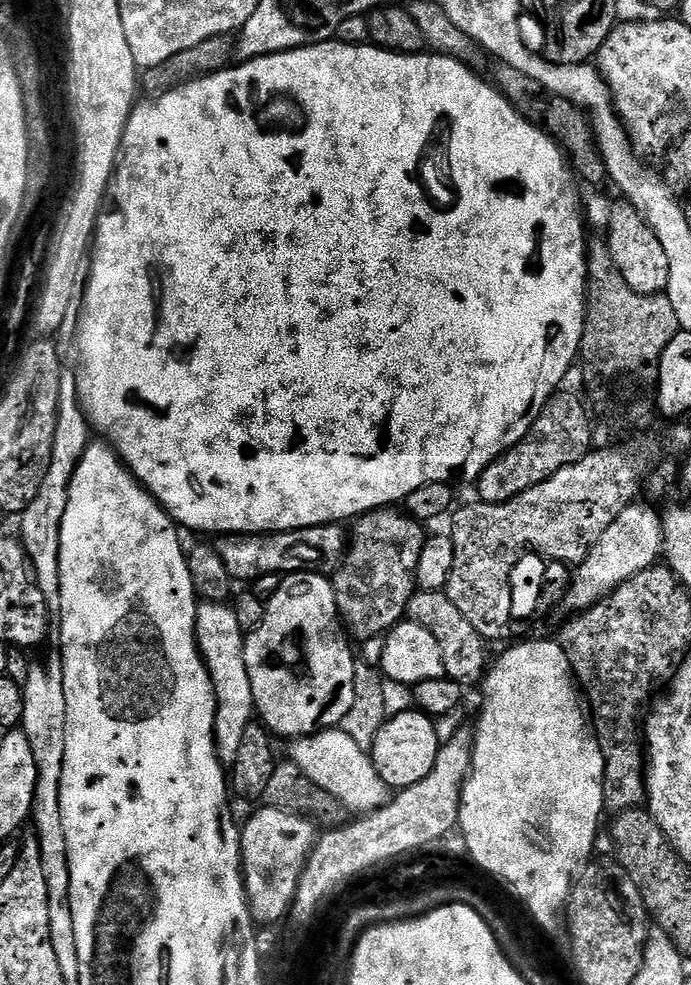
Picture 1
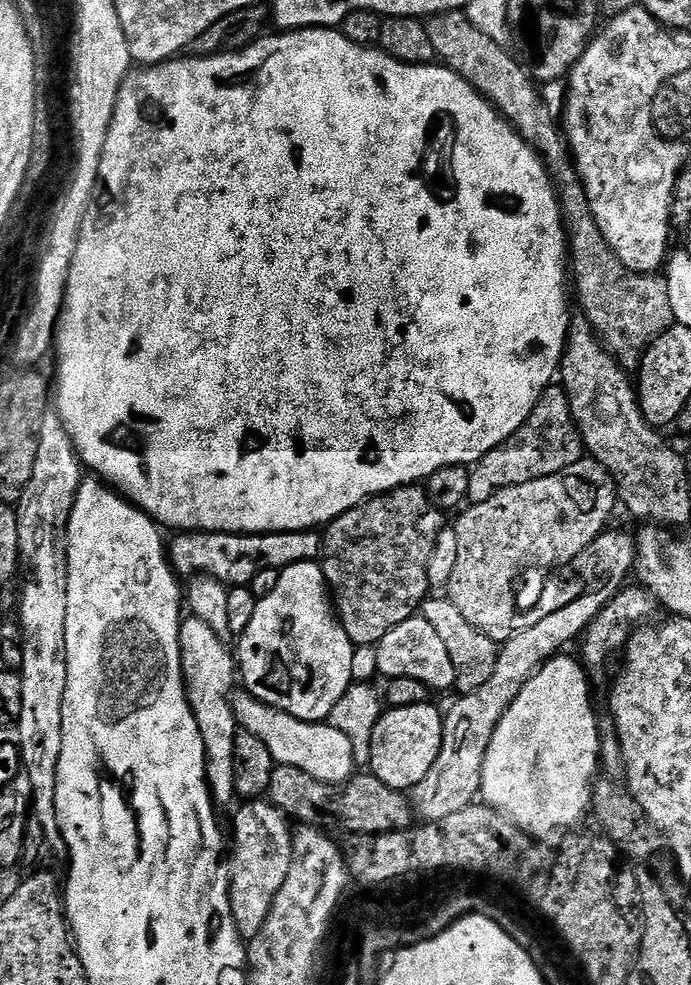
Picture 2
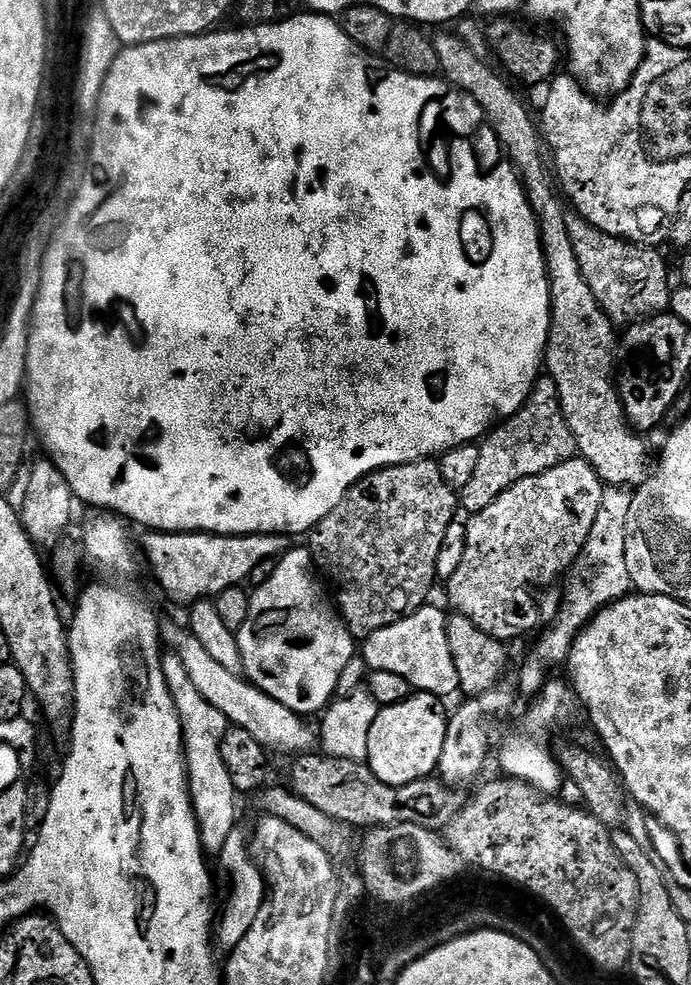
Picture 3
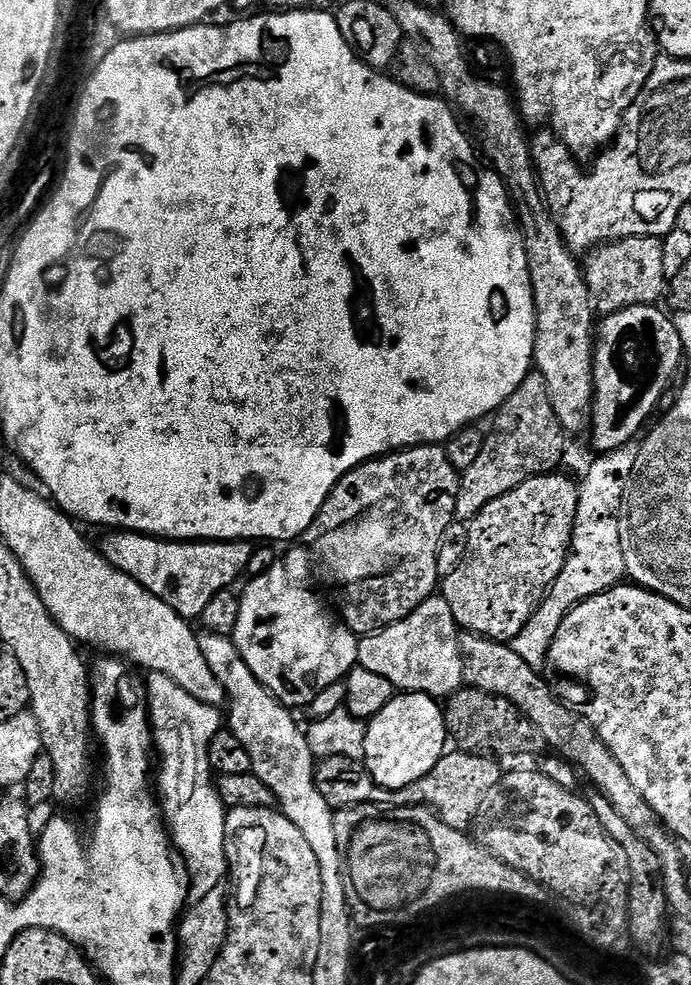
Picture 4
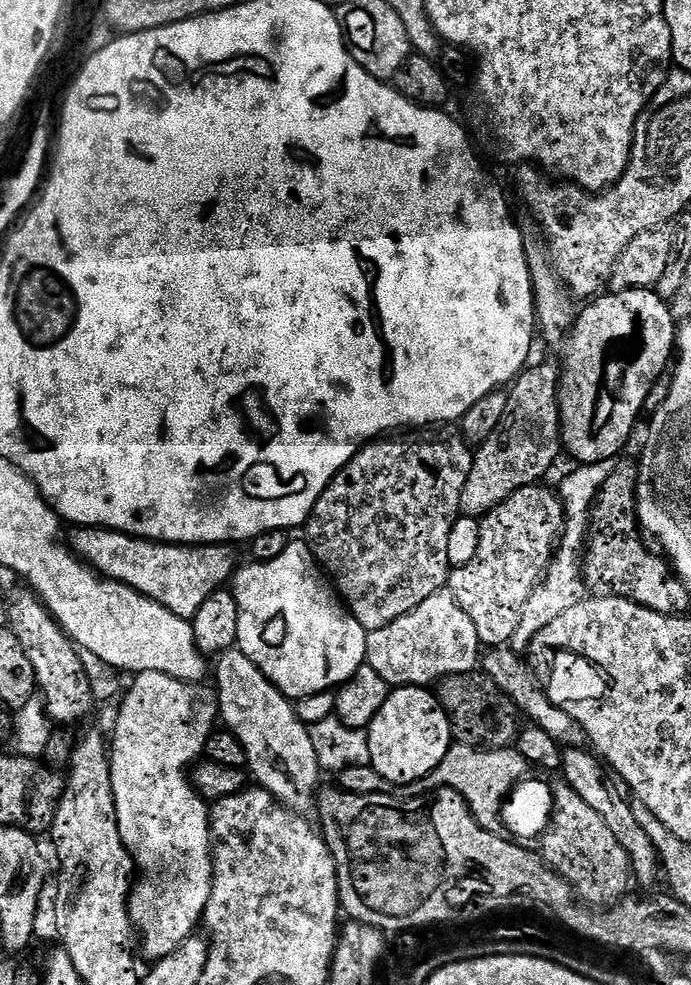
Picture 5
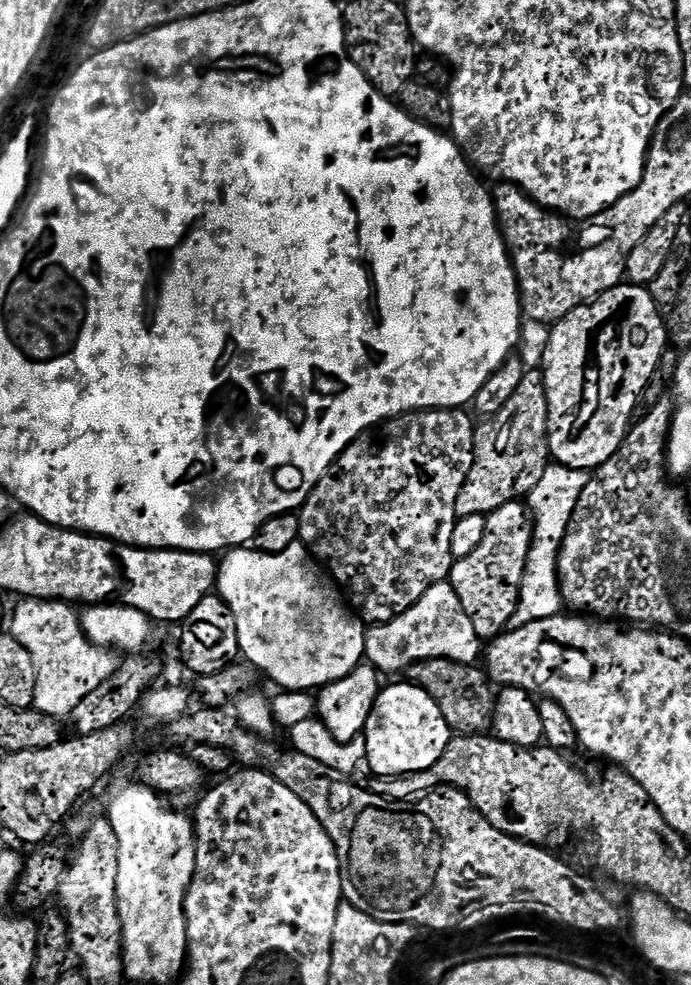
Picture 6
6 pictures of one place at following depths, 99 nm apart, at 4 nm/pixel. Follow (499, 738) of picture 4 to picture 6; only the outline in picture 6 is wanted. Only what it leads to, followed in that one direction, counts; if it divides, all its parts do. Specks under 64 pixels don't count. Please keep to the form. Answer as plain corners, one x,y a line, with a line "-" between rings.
446,658
419,660
408,667
407,679
417,684
438,706
444,710
444,717
453,733
466,736
484,734
493,727
493,716
496,710
497,693
488,679
488,673
476,664
463,664

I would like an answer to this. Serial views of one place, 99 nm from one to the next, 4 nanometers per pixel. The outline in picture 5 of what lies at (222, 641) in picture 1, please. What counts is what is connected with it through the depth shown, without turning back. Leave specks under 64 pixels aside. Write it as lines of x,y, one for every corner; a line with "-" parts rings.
137,672
135,673
132,685
127,685
122,699
119,701
120,713
116,716
116,729
110,736
110,759
112,761
112,785
114,786
114,802
116,803
116,817
124,844
128,853
132,856
135,867
144,877
135,881
131,897
128,901
128,913
132,916
132,923
138,933
139,943
142,945
142,952
149,956
149,961
155,962
174,954
186,938
190,938
201,927
204,919
204,907
210,898
212,889
212,822
210,819
210,808
206,801
196,792
196,788
190,779
190,769
205,755
208,739
218,724
218,713
220,702
215,687
207,683
188,684
185,680
170,678
170,674
161,672

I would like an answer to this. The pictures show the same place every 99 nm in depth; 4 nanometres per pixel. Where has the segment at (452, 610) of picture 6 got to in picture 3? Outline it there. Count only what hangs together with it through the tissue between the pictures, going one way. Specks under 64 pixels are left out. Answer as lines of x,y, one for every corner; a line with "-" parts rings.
432,607
419,608
398,622
363,637
362,655
371,671
390,670
406,678
408,685
416,692
428,692
431,696
447,698
457,695
460,687
458,670
454,670
454,658
446,638
448,616
442,609

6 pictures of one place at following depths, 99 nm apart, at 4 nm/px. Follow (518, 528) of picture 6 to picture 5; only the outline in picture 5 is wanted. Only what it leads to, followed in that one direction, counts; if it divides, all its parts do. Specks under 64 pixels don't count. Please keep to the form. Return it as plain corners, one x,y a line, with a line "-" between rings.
544,486
520,488
510,498
506,498
498,507
487,512
480,520
480,537
478,538
478,554
474,554
466,566
452,568
447,587
454,594
458,606
470,614
470,622
474,622
474,630
478,630
478,638
484,646
504,646
511,641
514,630
518,630
520,611
526,606
533,588
540,583
552,561
553,551
559,541
564,527
564,506
555,491

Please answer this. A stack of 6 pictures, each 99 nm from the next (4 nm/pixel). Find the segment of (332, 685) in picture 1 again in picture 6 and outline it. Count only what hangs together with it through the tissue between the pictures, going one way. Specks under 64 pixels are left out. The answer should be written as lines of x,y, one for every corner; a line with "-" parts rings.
297,542
281,552
257,552
255,547
241,546
231,549
224,558
218,564
218,595
234,614
240,656
257,673
264,675
265,672
274,683
281,684
281,689
289,692
311,693
346,678
360,667
365,659
365,621
350,610
341,589
326,578
305,544

